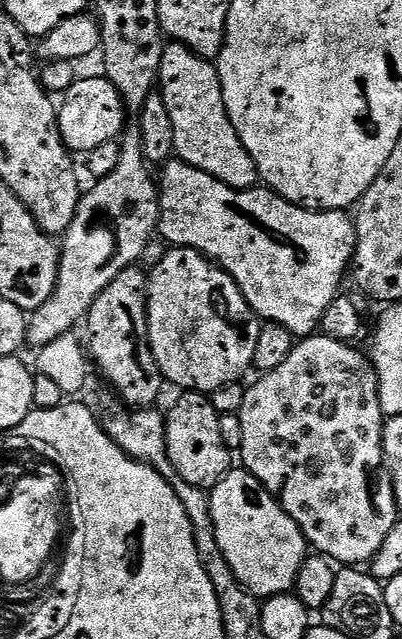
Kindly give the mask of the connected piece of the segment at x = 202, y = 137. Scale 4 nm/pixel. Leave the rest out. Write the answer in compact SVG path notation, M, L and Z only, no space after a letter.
M168 42L163 48L157 87L173 121L178 158L238 191L249 191L260 182L253 157L249 157L245 145L241 145L241 137L237 137L237 129L233 129L233 121L229 121L219 68L212 60L201 58L185 45Z

